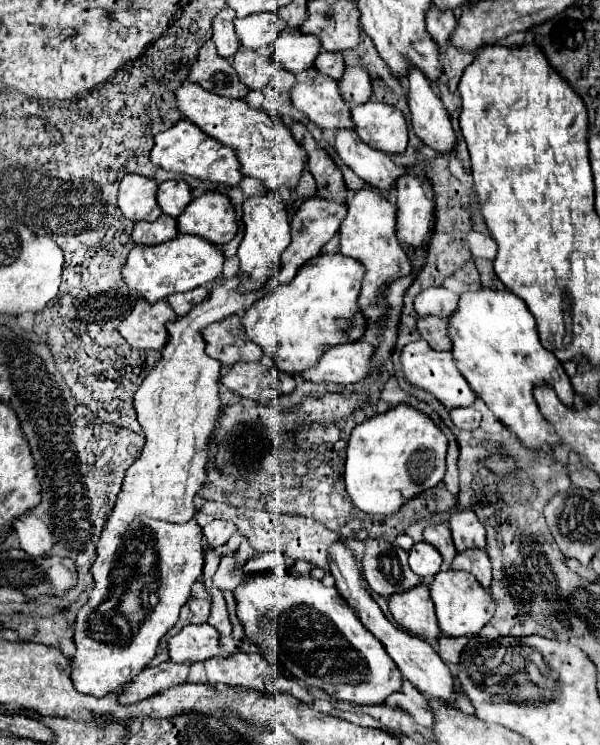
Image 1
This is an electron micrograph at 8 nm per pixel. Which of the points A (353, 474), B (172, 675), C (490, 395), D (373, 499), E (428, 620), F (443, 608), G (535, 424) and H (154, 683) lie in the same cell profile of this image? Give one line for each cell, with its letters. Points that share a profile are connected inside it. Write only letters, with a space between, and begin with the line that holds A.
A D
B H
C G
E
F

